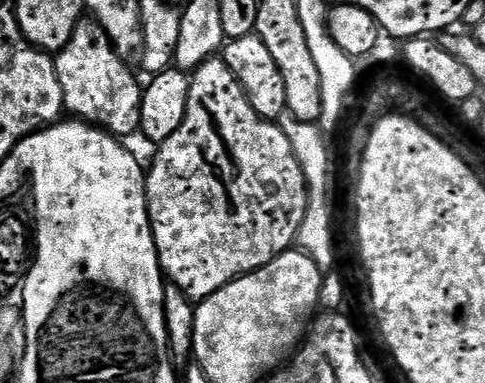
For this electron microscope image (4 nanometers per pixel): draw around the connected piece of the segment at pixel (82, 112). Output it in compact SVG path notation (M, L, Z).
M82 17L75 24L71 40L67 40L62 50L56 51L55 61L59 84L63 84L65 108L74 119L107 130L121 140L140 131L142 83L137 83L136 76L129 71L130 63L117 55L107 32L103 32L93 17Z

